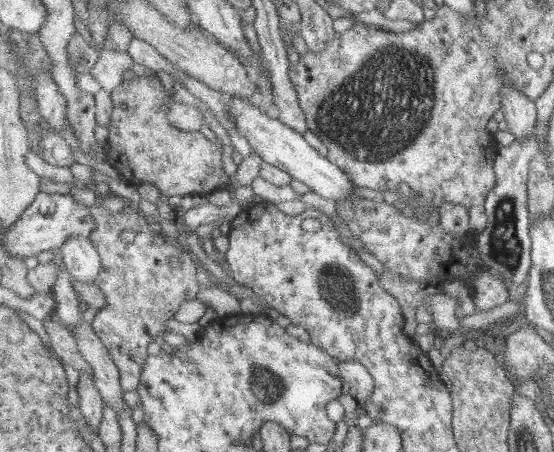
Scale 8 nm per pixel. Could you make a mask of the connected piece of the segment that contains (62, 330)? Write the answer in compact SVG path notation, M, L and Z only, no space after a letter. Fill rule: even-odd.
M55 315L52 318L45 319L45 330L50 338L50 347L53 352L61 358L62 361L68 363L79 373L91 374L94 376L91 363L83 357L79 347L77 347L77 339L73 336L71 330L67 330L65 323L60 321Z

